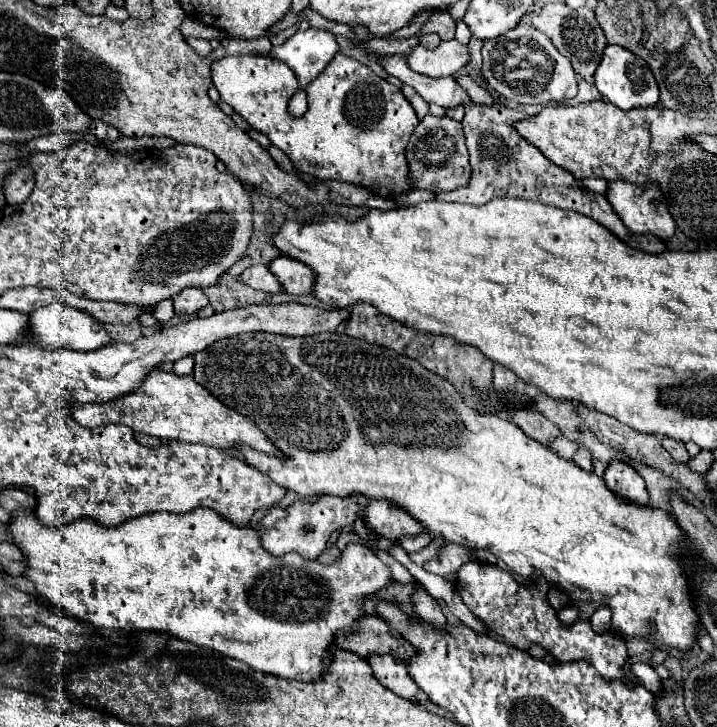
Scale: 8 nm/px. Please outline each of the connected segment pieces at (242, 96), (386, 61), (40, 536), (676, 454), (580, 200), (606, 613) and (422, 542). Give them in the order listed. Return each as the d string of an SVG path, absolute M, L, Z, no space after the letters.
M338 52L326 70L306 86L308 110L304 116L292 116L288 112L288 102L292 94L298 92L296 74L280 60L270 56L246 54L246 56L226 56L214 62L212 66L212 82L220 92L220 98L234 108L252 128L260 130L270 138L270 142L280 148L294 164L298 172L310 174L318 180L344 180L358 186L368 188L374 196L380 198L398 198L410 190L410 168L404 156L404 148L414 128L418 126L418 118L414 108L404 98L398 86L392 86L388 80L376 76L370 68L360 64L358 60Z
M394 54L390 58L380 58L380 64L388 70L388 74L400 78L404 84L416 88L416 92L426 100L434 102L444 108L456 108L470 104L470 96L464 92L464 88L458 86L454 76L444 76L444 78L430 78L422 76L418 72L412 72L406 62L402 62L402 56Z
M196 508L186 514L166 514L166 512L144 514L138 518L130 518L130 522L124 522L122 526L116 526L114 530L102 530L102 526L94 526L94 522L72 522L70 526L50 530L50 528L44 528L34 518L32 510L22 510L22 514L18 514L18 518L14 518L14 522L10 522L10 534L14 536L14 544L18 544L18 548L26 556L26 564L28 564L26 578L34 582L38 594L44 594L50 604L63 609L67 616L74 616L82 622L90 622L96 628L106 628L110 632L170 634L178 640L186 640L196 646L206 646L206 648L212 648L224 656L246 662L258 672L266 672L266 674L274 674L274 676L290 678L290 680L302 680L302 682L318 682L324 678L324 674L330 670L330 662L334 658L336 636L356 634L358 620L362 620L366 616L364 602L394 582L386 564L366 546L350 542L342 550L340 558L332 564L322 564L320 560L308 560L308 558L302 558L300 554L272 556L268 550L264 550L262 540L258 538L254 528L236 526L234 522L230 522L228 518L222 518L222 514L218 514L216 510L210 510L210 508Z
M664 438L664 440L662 440L662 446L670 452L670 456L672 456L676 462L686 464L686 462L690 460L690 456L688 456L688 452L686 452L686 448L684 448L684 442L678 442L678 440L674 440L674 438Z
M470 104L466 106L466 116L462 120L466 146L470 152L470 166L472 166L472 178L468 186L456 188L446 194L438 194L436 200L446 202L466 202L474 206L488 204L494 198L526 198L536 200L542 204L550 204L562 210L574 210L578 214L584 214L598 224L606 226L612 234L622 238L632 248L640 248L648 254L658 254L664 248L664 242L654 238L652 234L632 234L624 222L618 218L618 214L612 210L610 202L602 194L594 194L582 186L580 180L576 180L568 170L562 170L560 166L554 166L536 146L532 146L528 140L524 140L516 130L514 124L526 118L524 112L502 108L502 106L480 106Z
M606 606L598 608L598 610L596 610L596 612L590 616L590 624L592 624L594 632L604 634L604 632L609 630L611 626L611 617L612 613L610 608L606 608Z
M422 534L422 536L402 536L402 538L398 538L398 544L400 544L408 554L412 554L412 552L420 552L422 548L426 548L432 540L434 540L434 538L432 538L430 534Z

